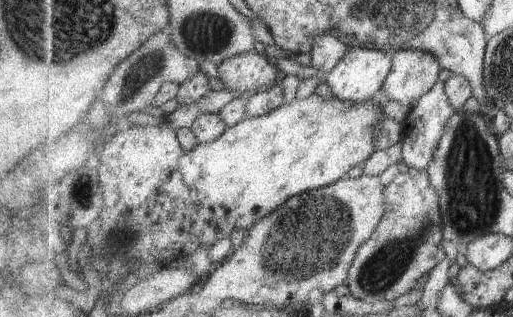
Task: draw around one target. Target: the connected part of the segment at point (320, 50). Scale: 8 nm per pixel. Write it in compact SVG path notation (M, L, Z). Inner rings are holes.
M323 34L315 38L310 57L315 69L322 71L324 75L331 73L349 52L350 47L331 34Z

